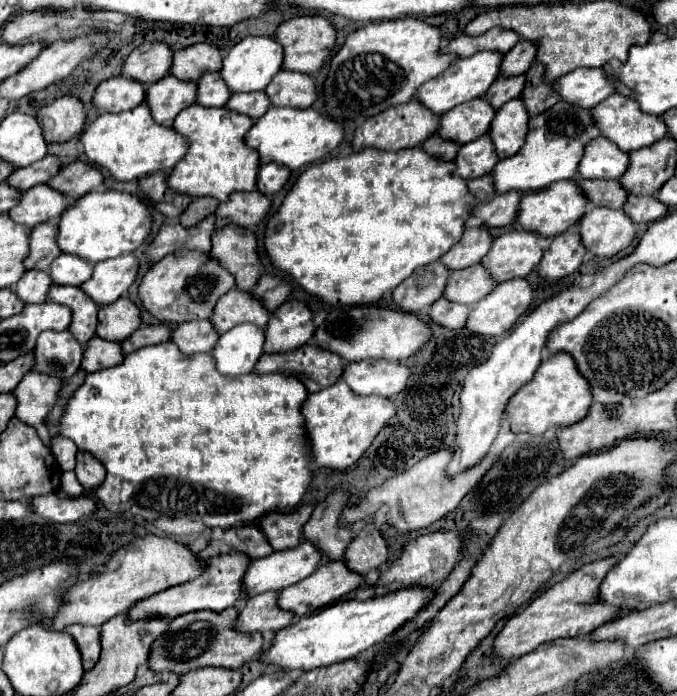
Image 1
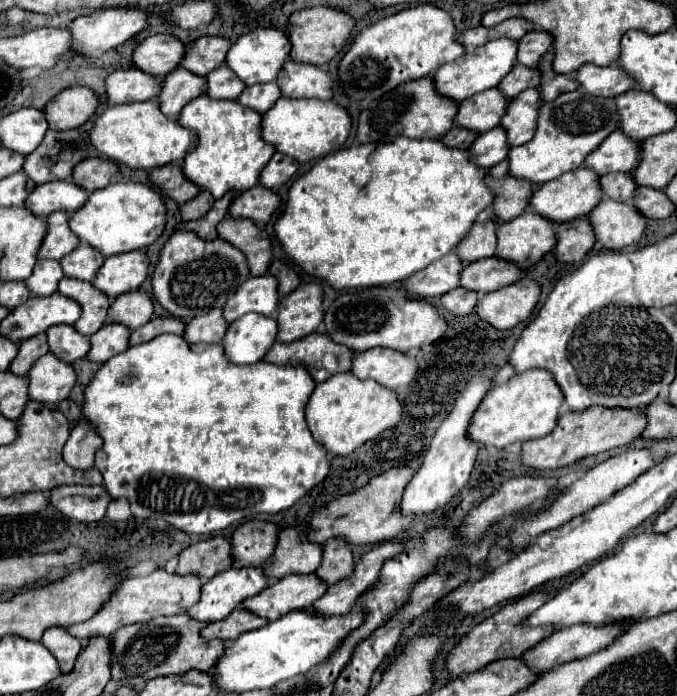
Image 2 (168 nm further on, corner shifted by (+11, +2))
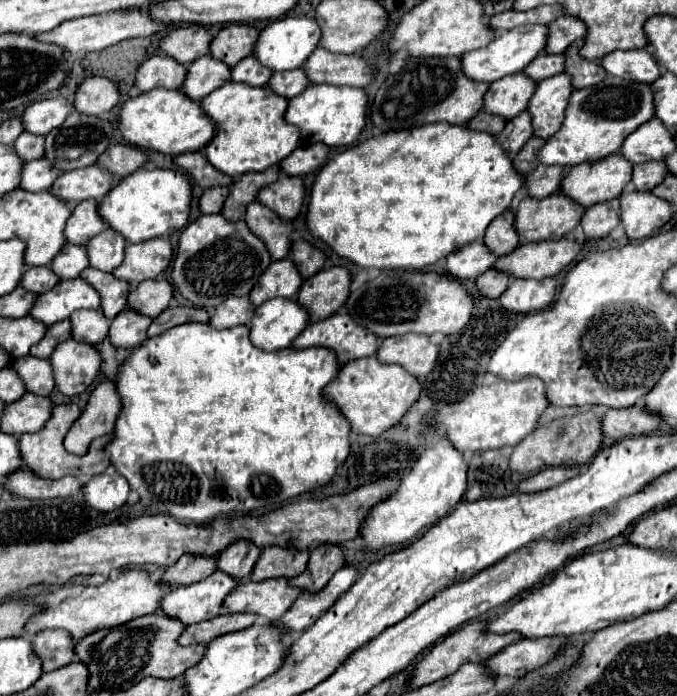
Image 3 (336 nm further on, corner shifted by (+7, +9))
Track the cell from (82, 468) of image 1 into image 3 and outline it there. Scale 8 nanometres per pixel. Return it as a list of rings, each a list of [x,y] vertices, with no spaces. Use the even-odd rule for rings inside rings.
[[[105,381],[97,385],[97,389],[89,397],[85,411],[69,429],[65,437],[65,449],[79,457],[85,455],[93,439],[113,433],[119,411],[121,411],[121,399],[115,391],[115,383]]]

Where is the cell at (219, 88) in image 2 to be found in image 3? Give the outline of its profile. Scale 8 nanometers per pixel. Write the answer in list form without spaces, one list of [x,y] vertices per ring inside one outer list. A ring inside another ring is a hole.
[[[245,57],[231,69],[231,81],[247,83],[251,87],[263,87],[269,81],[271,73],[273,71],[263,67],[255,57]]]

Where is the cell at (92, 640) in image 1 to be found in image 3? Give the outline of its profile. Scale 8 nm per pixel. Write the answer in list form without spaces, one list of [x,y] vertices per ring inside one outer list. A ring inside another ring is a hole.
[[[47,629],[39,631],[33,639],[33,649],[43,661],[43,671],[55,671],[69,665],[77,655],[73,655],[75,641],[69,639],[67,631]]]

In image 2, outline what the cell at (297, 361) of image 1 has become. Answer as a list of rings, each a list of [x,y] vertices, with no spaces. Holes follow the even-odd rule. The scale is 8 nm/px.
[[[313,332],[301,340],[283,344],[277,342],[269,354],[263,358],[271,364],[291,364],[291,366],[305,366],[315,382],[325,382],[333,372],[323,368],[323,356],[325,354],[335,354],[337,358],[337,368],[335,372],[347,372],[351,370],[351,360],[353,360],[353,350],[341,344],[335,344],[327,334]]]

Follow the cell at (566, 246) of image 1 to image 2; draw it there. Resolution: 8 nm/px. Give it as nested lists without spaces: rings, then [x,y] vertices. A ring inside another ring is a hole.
[[[581,216],[557,226],[555,258],[559,262],[579,262],[595,246],[595,232],[589,216]]]

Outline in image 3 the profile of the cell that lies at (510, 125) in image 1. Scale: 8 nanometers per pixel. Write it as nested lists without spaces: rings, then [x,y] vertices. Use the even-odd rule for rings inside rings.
[[[567,73],[553,75],[537,83],[535,95],[531,97],[527,107],[535,137],[547,139],[561,127],[571,91],[571,77]]]

